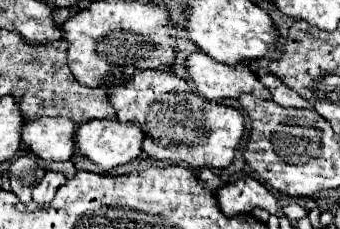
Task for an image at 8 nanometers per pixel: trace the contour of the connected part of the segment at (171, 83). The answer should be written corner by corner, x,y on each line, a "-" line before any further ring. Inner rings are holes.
165,69
137,70
133,82
129,82
129,84
113,82
109,86
109,100
111,100
113,108
117,110
117,120
141,124
143,134
145,134
143,150
151,158
155,158
155,160
169,158
175,162
187,162
191,168
209,166
211,170
219,170
219,168
231,166
231,162
235,158
235,150
241,142
241,136
245,134
243,114
231,106
203,100
199,94
185,93
188,93
186,80

